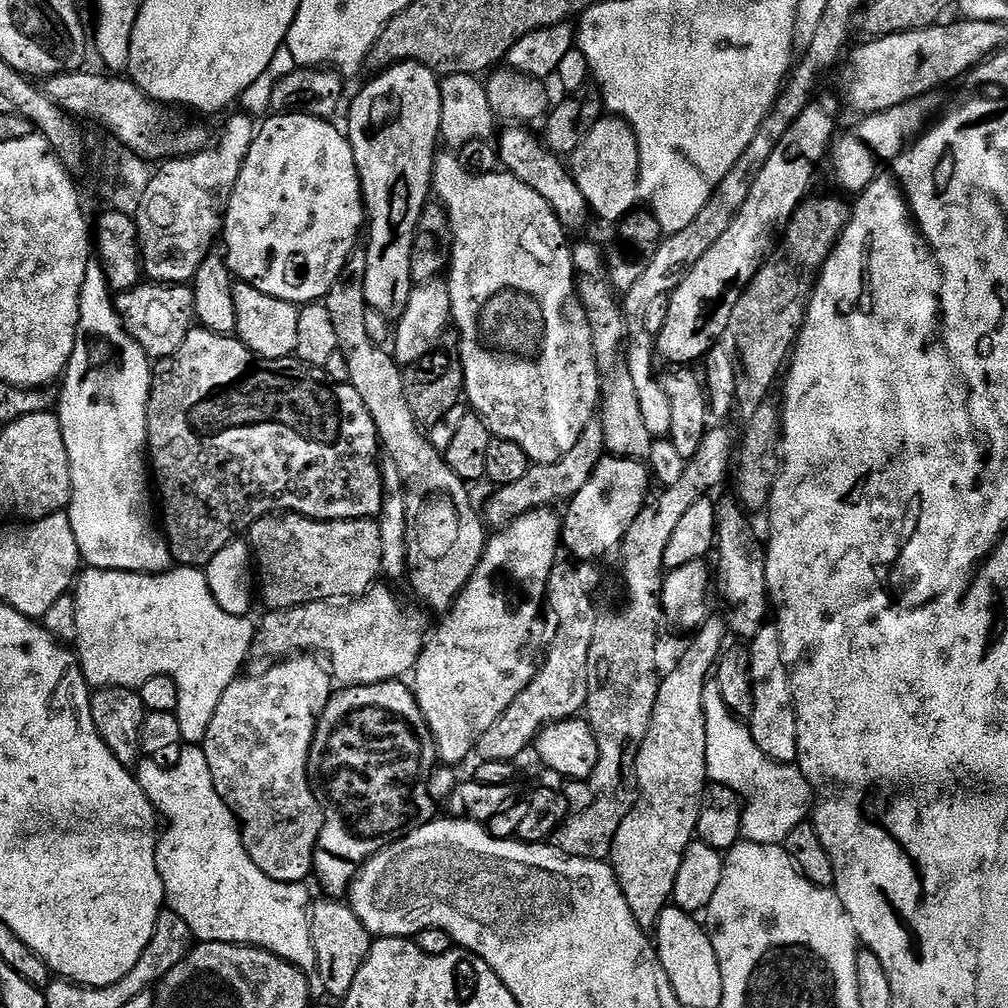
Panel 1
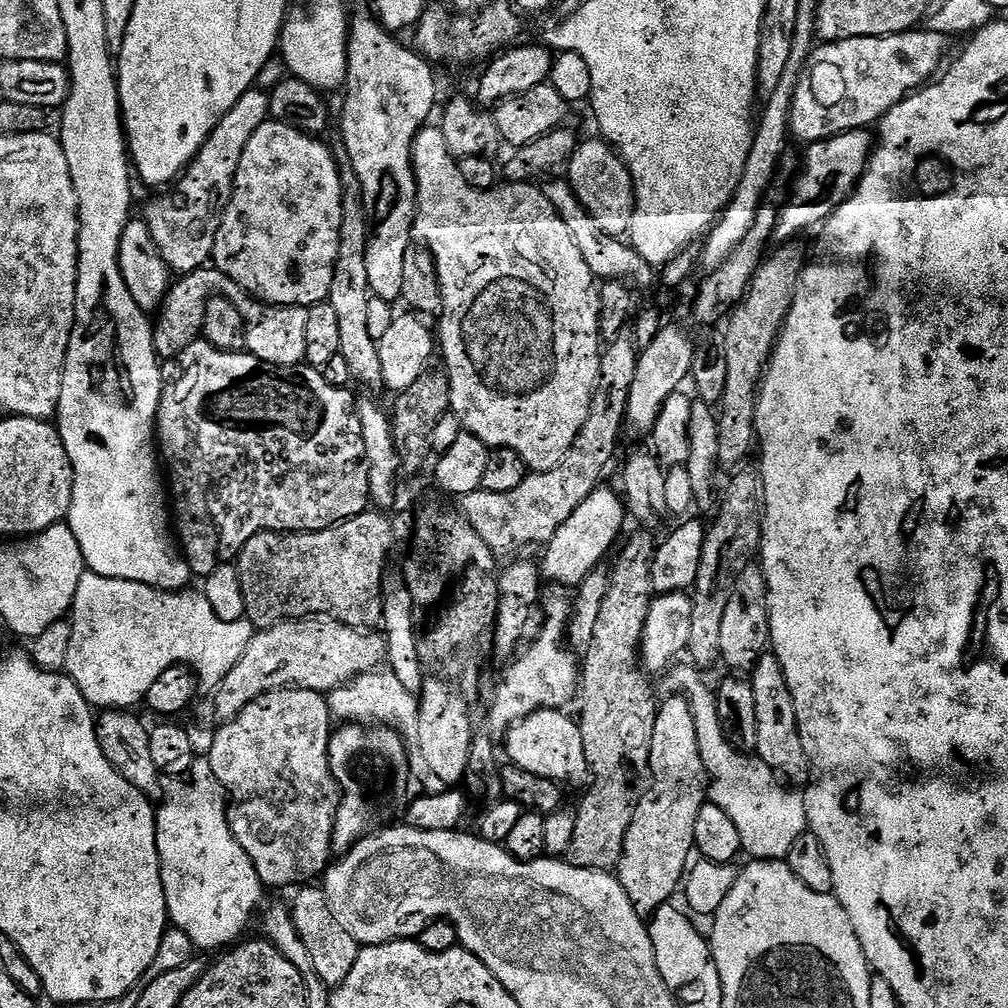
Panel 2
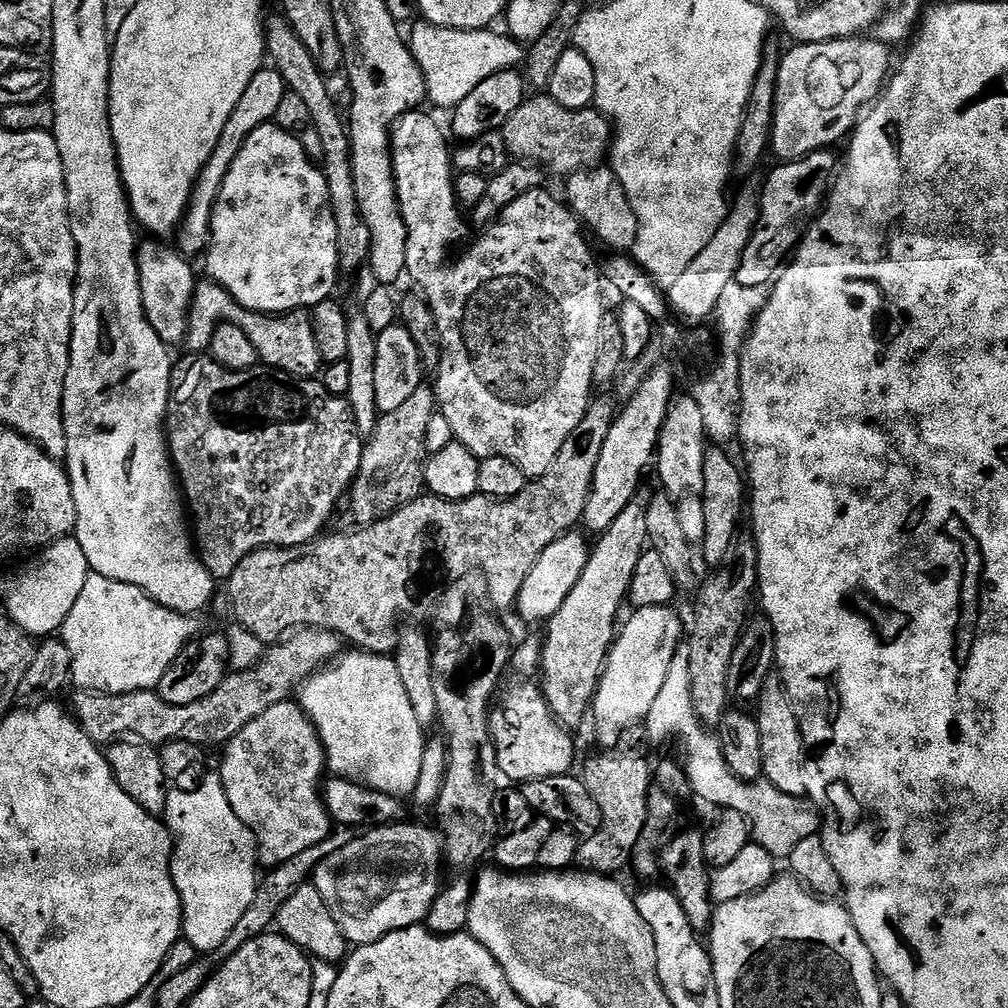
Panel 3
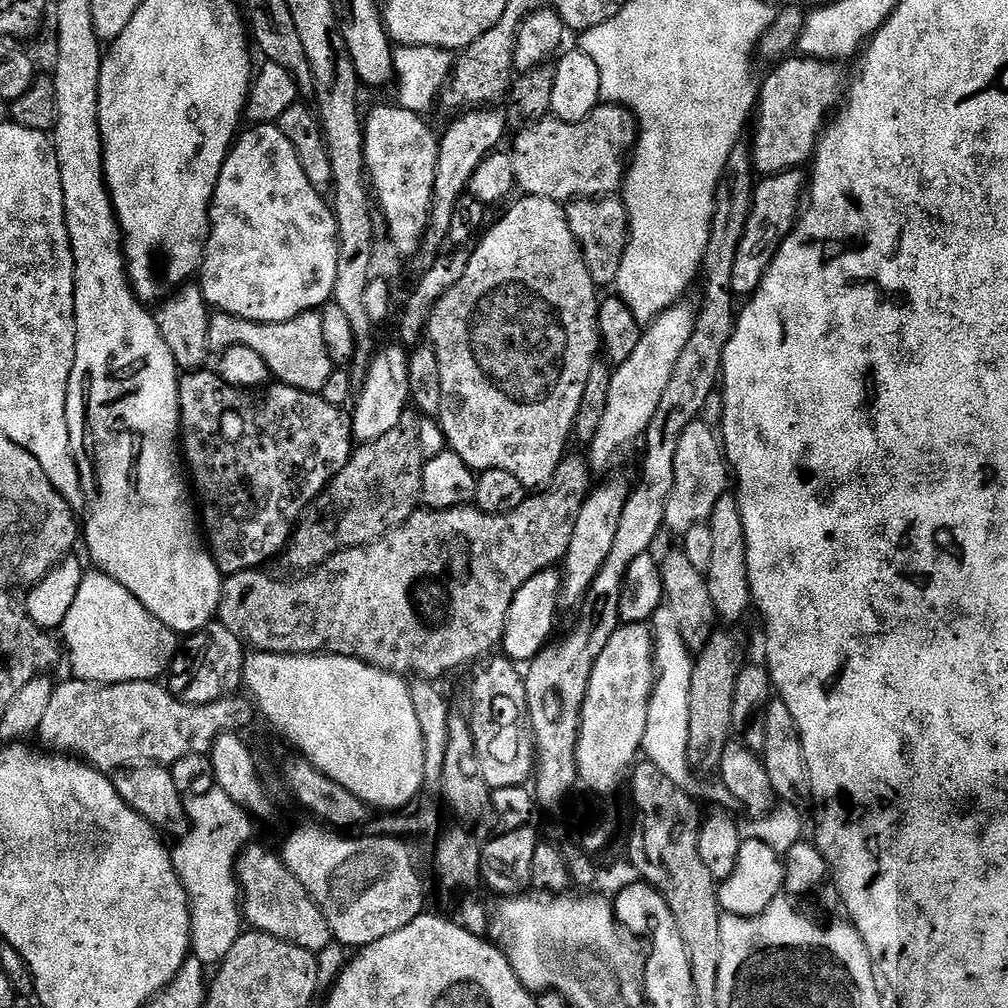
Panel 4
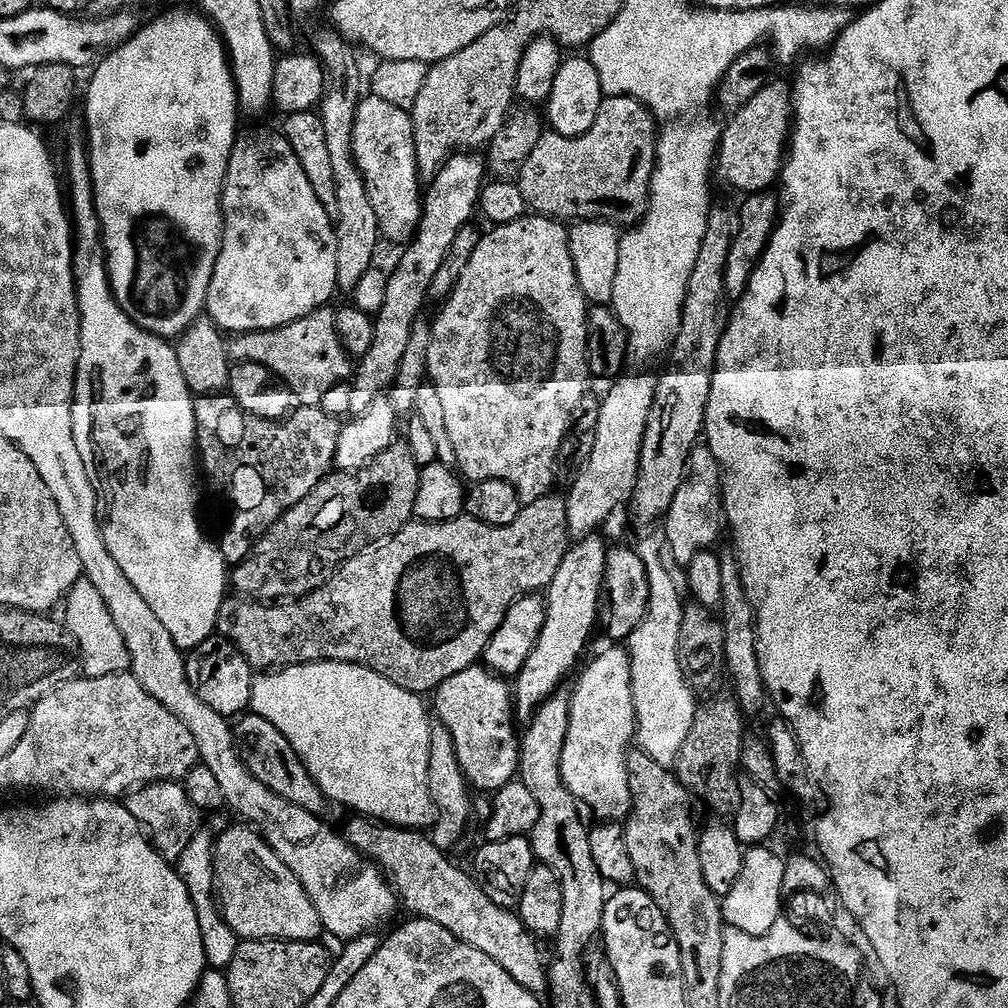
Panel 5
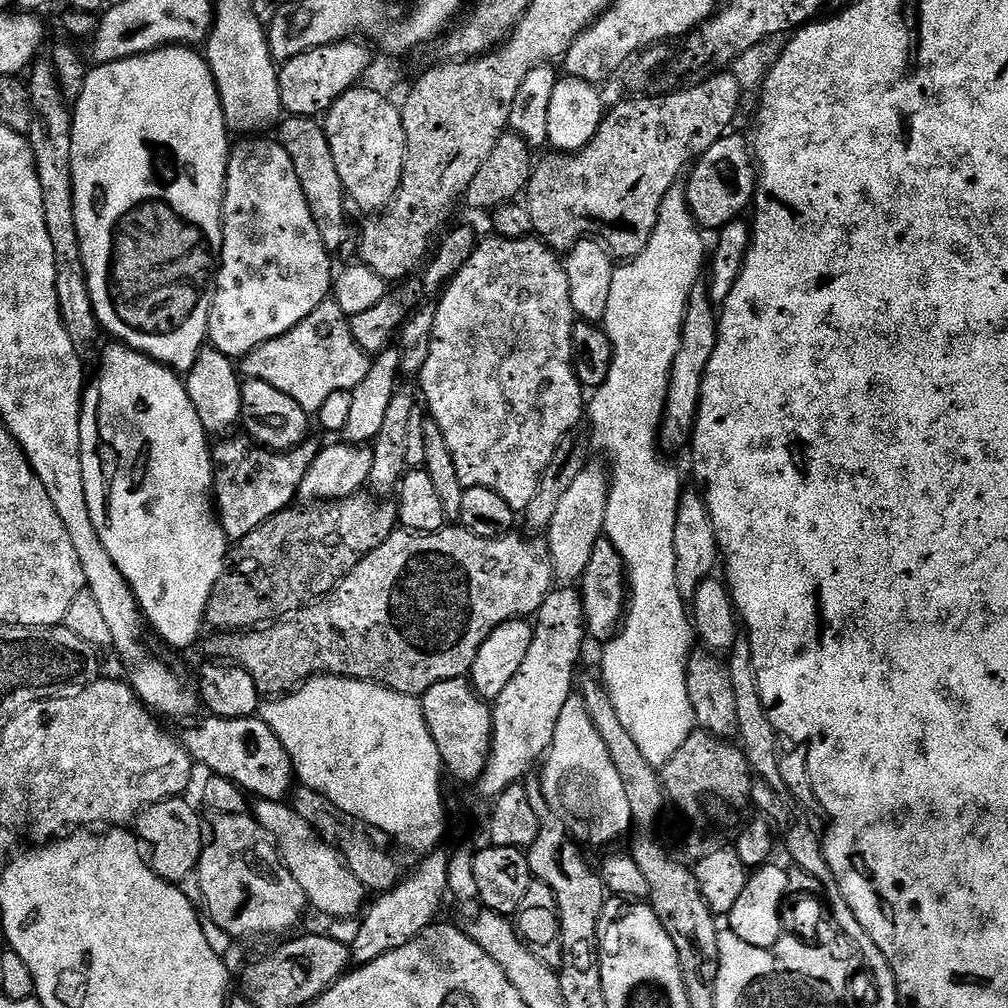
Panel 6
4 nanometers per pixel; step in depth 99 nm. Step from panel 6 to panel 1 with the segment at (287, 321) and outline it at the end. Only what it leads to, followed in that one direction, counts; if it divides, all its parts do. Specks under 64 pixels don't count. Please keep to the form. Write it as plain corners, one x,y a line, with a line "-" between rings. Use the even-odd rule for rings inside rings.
281,112
267,117
257,127
256,137
250,146
250,154
246,154
246,162
236,179
236,185
232,191
232,197
228,203
228,212
224,215
224,226
222,229
222,242
224,249
222,255
228,262
228,268
233,277
241,284
254,286
254,290
262,290
262,294
270,294
274,298
282,298
286,302
297,306
314,304
323,301
327,296
330,286
340,280
342,270
352,253
357,251
356,239
361,239
366,228
366,209
364,207
364,191
360,185
358,166
354,162
354,150
352,143
348,141
347,135
340,132
332,125
331,119
323,116
307,116
297,112

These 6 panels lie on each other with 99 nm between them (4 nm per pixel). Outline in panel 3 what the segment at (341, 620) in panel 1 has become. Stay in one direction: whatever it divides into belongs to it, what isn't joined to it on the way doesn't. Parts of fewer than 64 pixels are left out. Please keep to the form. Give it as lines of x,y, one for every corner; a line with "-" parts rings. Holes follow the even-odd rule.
303,627
273,643
253,668
229,671
212,694
206,694
206,698
198,702
190,702
190,706
170,706
170,702
163,700
156,690
113,696
80,690
75,693
77,696
70,708
84,733
101,746
125,737
153,746
163,746
171,740
223,746
242,730
242,726
246,726
246,722
258,718
262,710
289,699
308,677
331,664
341,652
342,641
336,633
325,628

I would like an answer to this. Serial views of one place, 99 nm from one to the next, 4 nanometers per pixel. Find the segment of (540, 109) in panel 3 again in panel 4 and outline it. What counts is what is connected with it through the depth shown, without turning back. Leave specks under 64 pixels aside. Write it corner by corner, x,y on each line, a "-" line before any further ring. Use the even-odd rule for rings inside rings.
620,104
596,105
582,122
562,122
549,114
543,120
536,120
527,128
515,133
516,141
510,147
514,162
514,178
517,189
523,195
550,198
561,202
571,202
581,198
608,198
621,191
632,150
636,146
638,129
632,111

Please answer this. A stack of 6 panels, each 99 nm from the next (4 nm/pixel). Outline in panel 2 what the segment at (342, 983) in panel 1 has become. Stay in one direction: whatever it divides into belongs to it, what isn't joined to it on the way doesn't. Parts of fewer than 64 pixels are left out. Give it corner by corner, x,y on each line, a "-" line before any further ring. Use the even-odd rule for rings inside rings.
304,886
297,892
300,893
297,894
296,901
290,904
292,921
302,942
306,942
306,950
310,950
314,976
322,983
329,984
329,989
335,990
342,982
346,982
354,962
358,962
362,946
354,938
354,934
350,934
350,930
342,926
342,922
338,922
338,918
334,916
334,910
330,908
323,887

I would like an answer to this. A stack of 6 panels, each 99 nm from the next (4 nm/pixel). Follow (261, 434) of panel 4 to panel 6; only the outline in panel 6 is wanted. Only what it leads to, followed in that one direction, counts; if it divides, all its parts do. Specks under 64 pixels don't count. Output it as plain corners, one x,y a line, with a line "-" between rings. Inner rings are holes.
236,435
221,439
224,441
212,448
214,500
218,505
220,525
232,542
246,538
246,534
274,514
283,512
299,497
302,482
321,449
319,443
315,444
312,438
308,438
289,452
273,452
259,447
247,435

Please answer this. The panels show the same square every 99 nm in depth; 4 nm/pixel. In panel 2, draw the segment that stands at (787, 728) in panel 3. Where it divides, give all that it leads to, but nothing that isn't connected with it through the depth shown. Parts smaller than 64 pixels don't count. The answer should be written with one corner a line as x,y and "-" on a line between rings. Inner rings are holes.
774,654
760,657
750,673
750,683
754,690
754,703
758,705
758,742
755,755
777,776
788,782
800,780
809,775
808,759
802,750
802,738
798,734
798,718
794,714
794,698
790,686
786,686
786,674
782,662

